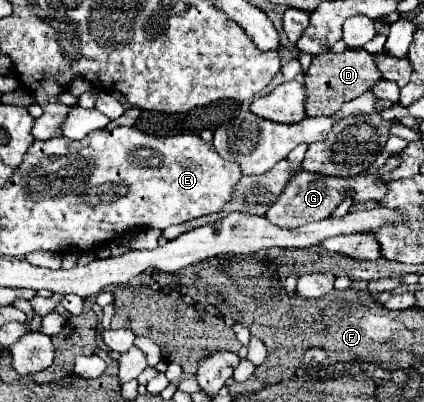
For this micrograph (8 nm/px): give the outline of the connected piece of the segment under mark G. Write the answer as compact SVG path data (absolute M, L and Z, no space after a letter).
M400 152L392 154L376 172L370 174L358 174L352 178L334 178L334 176L324 176L324 174L316 174L316 172L306 172L302 170L300 174L294 174L288 182L288 186L284 188L284 194L270 206L268 210L268 218L272 224L280 226L280 228L300 228L308 222L316 222L316 220L324 220L332 214L332 210L346 198L352 196L354 204L362 204L362 202L370 202L370 200L380 200L386 194L384 184L380 184L380 178L388 172L392 172L394 168L400 166Z

